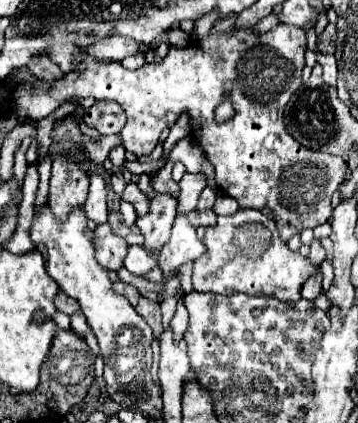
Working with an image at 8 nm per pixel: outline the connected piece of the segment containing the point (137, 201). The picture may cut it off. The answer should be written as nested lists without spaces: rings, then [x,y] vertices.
[[[129,183],[129,185],[125,187],[125,191],[123,191],[121,199],[123,199],[123,201],[127,201],[127,203],[131,203],[131,205],[135,207],[137,217],[147,215],[147,211],[149,211],[149,199],[139,191],[139,187],[137,187],[135,183]]]

